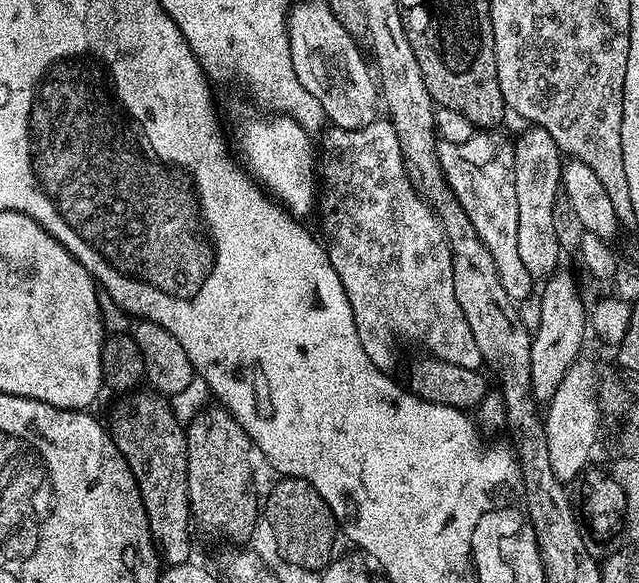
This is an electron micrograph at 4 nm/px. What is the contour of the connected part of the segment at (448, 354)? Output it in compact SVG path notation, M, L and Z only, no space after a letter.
M375 117L371 123L360 129L340 129L331 126L322 137L322 143L320 139L320 150L316 155L316 175L320 180L320 190L316 195L316 211L317 214L322 214L322 231L320 230L320 235L324 240L324 246L330 255L332 265L344 285L344 293L348 293L348 305L352 305L352 317L356 321L356 333L360 333L360 345L364 345L364 353L368 353L368 357L372 357L372 361L381 371L393 372L394 335L403 335L406 339L415 339L416 342L423 343L426 346L425 350L429 354L435 355L437 359L443 359L456 365L464 365L473 371L479 370L483 366L482 354L476 345L476 337L472 337L472 329L464 317L464 309L460 309L460 301L456 301L454 254L450 248L450 242L444 233L438 214L418 194L418 190L414 188L414 182L408 177L404 157L400 149L400 137L396 137L396 129L390 123L389 118Z

